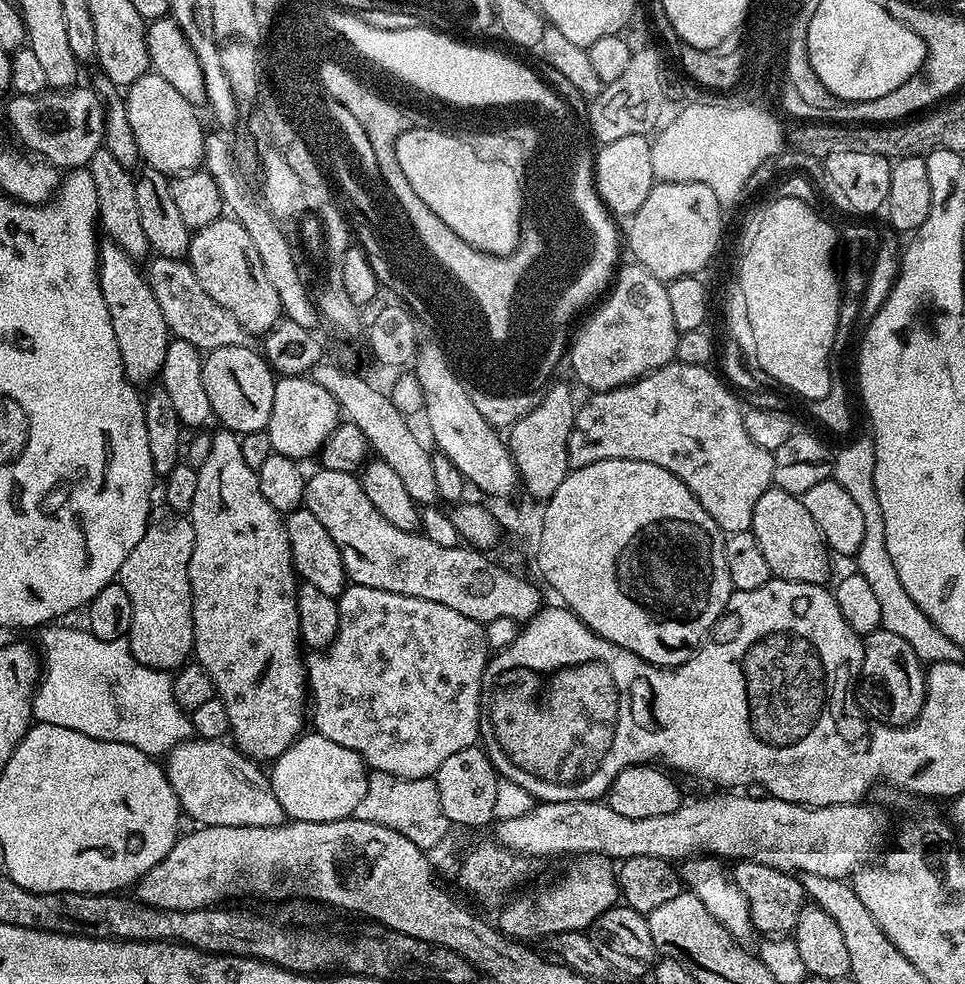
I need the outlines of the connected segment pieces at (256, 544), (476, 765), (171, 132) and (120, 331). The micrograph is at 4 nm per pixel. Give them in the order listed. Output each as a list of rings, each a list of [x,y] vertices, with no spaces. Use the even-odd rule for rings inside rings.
[[[219,430],[220,432],[213,431],[211,433],[212,445],[210,446],[210,454],[206,458],[206,462],[202,462],[198,466],[197,486],[195,487],[194,500],[192,504],[192,511],[190,519],[194,526],[194,550],[190,554],[190,566],[188,573],[190,574],[190,590],[192,591],[192,621],[194,622],[194,642],[192,643],[192,651],[194,653],[195,663],[201,664],[210,674],[210,678],[216,687],[216,696],[226,706],[226,714],[230,714],[230,736],[234,741],[235,747],[239,748],[249,760],[257,762],[271,762],[278,759],[280,755],[292,745],[295,740],[300,739],[302,733],[306,728],[306,705],[310,700],[310,693],[308,690],[308,677],[306,675],[306,664],[302,659],[300,660],[300,652],[302,653],[302,641],[300,639],[300,627],[298,626],[298,610],[296,609],[295,591],[298,587],[297,577],[294,575],[292,567],[292,555],[290,554],[290,542],[286,538],[286,530],[284,529],[284,521],[281,513],[274,510],[274,506],[270,506],[270,502],[266,502],[266,498],[262,498],[262,489],[258,486],[258,478],[256,477],[256,469],[246,466],[246,462],[242,458],[242,446],[240,445],[240,436],[237,433],[227,430]]]
[[[473,746],[450,754],[434,777],[438,786],[438,798],[442,798],[442,814],[446,814],[449,825],[461,824],[464,828],[484,828],[494,820],[494,798],[497,797],[501,777],[490,762],[483,747]]]
[[[150,70],[133,84],[127,85],[126,103],[140,158],[147,167],[175,178],[183,172],[197,171],[203,165],[206,128],[200,125],[194,105],[186,102],[186,98],[182,98],[182,94],[166,82],[166,78]]]
[[[111,242],[99,245],[100,289],[106,298],[106,310],[110,310],[110,326],[114,326],[114,338],[118,338],[118,354],[122,354],[124,376],[133,386],[148,386],[159,377],[162,362],[166,362],[166,350],[170,333],[158,299],[154,296],[141,265],[131,260],[119,246]]]

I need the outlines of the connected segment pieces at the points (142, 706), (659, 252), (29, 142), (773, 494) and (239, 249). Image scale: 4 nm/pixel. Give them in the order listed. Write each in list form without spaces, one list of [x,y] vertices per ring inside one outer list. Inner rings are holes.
[[[48,626],[39,633],[42,675],[36,686],[36,697],[32,699],[32,715],[39,723],[66,726],[66,730],[78,730],[78,734],[106,742],[122,742],[153,758],[163,757],[181,740],[193,735],[189,713],[174,702],[172,676],[156,668],[142,666],[142,662],[134,658],[127,639],[99,640],[83,627],[56,627],[60,626]]]
[[[657,182],[652,185],[650,194],[642,206],[627,221],[628,236],[626,232],[626,248],[632,251],[631,259],[641,264],[654,278],[663,280],[677,280],[683,276],[695,276],[703,273],[703,268],[716,256],[720,248],[720,235],[724,232],[724,220],[720,217],[722,205],[702,182]]]
[[[91,87],[45,90],[36,96],[13,95],[8,104],[8,124],[29,153],[61,170],[83,168],[104,143],[104,101]]]
[[[775,486],[768,488],[754,506],[750,530],[754,538],[758,538],[758,546],[775,579],[803,584],[824,584],[827,581],[830,549],[801,497]]]
[[[221,218],[210,222],[210,226],[195,229],[186,260],[207,294],[223,309],[232,312],[248,332],[269,332],[282,319],[278,293],[266,279],[266,270],[262,270],[262,262],[254,250],[254,242],[250,242],[246,226],[231,218]]]

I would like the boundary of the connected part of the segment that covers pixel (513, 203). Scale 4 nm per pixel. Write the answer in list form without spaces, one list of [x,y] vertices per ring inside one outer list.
[[[412,129],[402,134],[396,144],[396,154],[398,165],[401,166],[402,172],[406,174],[406,179],[414,188],[414,194],[422,198],[422,202],[426,202],[426,206],[430,208],[454,232],[459,238],[476,248],[482,253],[488,253],[496,256],[510,255],[516,248],[516,244],[520,241],[522,231],[522,195],[516,190],[516,180],[512,180],[512,172],[508,172],[508,168],[500,168],[493,164],[480,164],[480,160],[476,160],[476,156],[472,156],[472,152],[468,152],[468,148],[464,148],[464,144],[455,144],[452,139],[437,134],[435,129]]]

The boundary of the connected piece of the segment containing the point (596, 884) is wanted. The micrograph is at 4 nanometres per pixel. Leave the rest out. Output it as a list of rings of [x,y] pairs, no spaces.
[[[589,852],[577,855],[572,862],[572,873],[562,877],[557,884],[540,888],[537,892],[521,891],[516,894],[521,896],[513,895],[499,909],[498,927],[505,936],[517,942],[536,942],[532,940],[539,936],[547,938],[559,932],[582,932],[591,929],[593,922],[606,910],[617,907],[620,885],[613,861]]]

